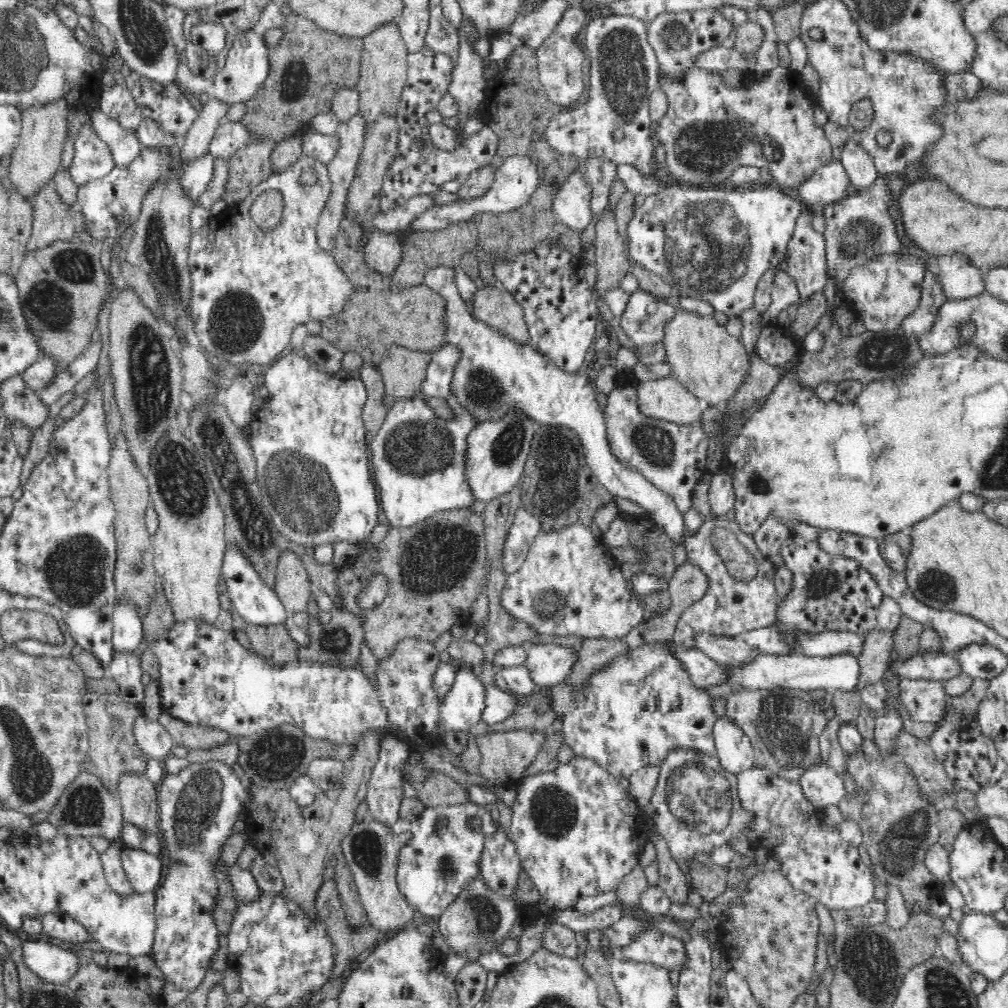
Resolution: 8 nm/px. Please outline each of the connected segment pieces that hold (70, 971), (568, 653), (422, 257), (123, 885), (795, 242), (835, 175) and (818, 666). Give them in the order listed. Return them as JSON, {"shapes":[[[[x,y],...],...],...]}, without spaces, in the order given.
{"shapes":[[[[24,941],[22,954],[24,964],[48,984],[68,984],[77,969],[77,958],[69,950],[44,941]]],[[[529,644],[526,648],[527,660],[524,665],[529,669],[532,681],[537,686],[554,687],[565,681],[578,662],[578,650],[560,644]]],[[[472,220],[456,222],[456,224],[452,224],[449,228],[432,233],[416,232],[412,235],[404,235],[401,240],[404,260],[400,262],[400,265],[393,272],[390,280],[400,290],[404,290],[406,287],[422,285],[425,276],[424,270],[458,267],[461,256],[464,253],[474,252],[476,242],[478,242],[478,230]]],[[[120,839],[116,843],[112,843],[105,852],[99,854],[99,859],[103,864],[106,882],[114,891],[124,893],[124,895],[134,892],[131,882],[128,882],[127,876],[125,875],[122,859],[120,859],[120,854],[127,849],[129,849],[129,846]]],[[[805,211],[797,220],[795,232],[788,246],[788,260],[784,267],[796,281],[799,290],[797,306],[808,303],[812,296],[824,289],[827,280],[828,257],[822,234],[811,226],[810,211]]],[[[832,160],[818,169],[815,176],[798,189],[798,196],[811,209],[839,202],[849,197],[853,191],[853,184],[842,161]]],[[[853,652],[836,654],[834,656],[806,657],[792,654],[784,657],[758,656],[753,664],[744,669],[732,669],[731,680],[728,684],[735,684],[741,689],[754,688],[790,688],[793,691],[811,691],[826,689],[829,692],[844,690],[854,692],[859,678],[859,658]]]]}

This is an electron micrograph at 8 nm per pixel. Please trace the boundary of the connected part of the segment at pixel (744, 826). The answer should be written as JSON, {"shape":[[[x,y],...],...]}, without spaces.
{"shape":[[[682,749],[682,750],[674,750],[670,751],[669,755],[662,761],[662,764],[659,766],[659,777],[658,782],[656,784],[654,795],[650,800],[650,803],[643,807],[643,814],[645,816],[650,815],[654,821],[656,821],[656,825],[658,825],[658,830],[664,838],[669,846],[669,851],[671,852],[671,857],[676,862],[689,862],[690,860],[695,860],[696,854],[700,852],[700,854],[712,854],[714,852],[714,848],[716,846],[724,846],[724,844],[728,844],[728,842],[732,842],[734,838],[741,838],[742,835],[745,835],[746,832],[750,832],[750,828],[752,828],[752,824],[754,824],[754,816],[750,818],[748,816],[748,810],[744,812],[742,810],[742,802],[739,798],[738,788],[737,788],[737,774],[732,772],[726,772],[718,757],[708,756],[704,753],[700,753],[699,751],[695,751],[692,749]]]}

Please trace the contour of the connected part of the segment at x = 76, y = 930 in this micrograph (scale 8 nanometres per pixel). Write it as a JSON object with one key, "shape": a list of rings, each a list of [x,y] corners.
{"shape":[[[62,911],[45,914],[40,921],[43,931],[50,937],[82,946],[94,942],[94,937],[90,936],[90,932],[82,924]]]}

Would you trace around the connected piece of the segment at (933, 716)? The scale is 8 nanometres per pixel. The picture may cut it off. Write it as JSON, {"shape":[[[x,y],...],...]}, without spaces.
{"shape":[[[901,678],[899,689],[896,699],[905,708],[908,721],[942,722],[948,698],[942,693],[942,682]]]}

